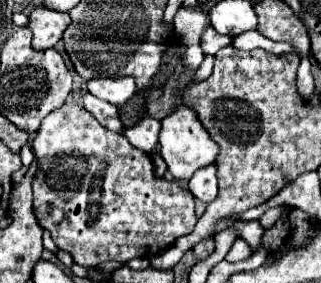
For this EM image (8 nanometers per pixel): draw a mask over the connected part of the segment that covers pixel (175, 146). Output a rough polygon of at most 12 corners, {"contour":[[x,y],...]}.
{"contour":[[183,105],[163,119],[159,151],[175,179],[189,181],[219,153]]}

